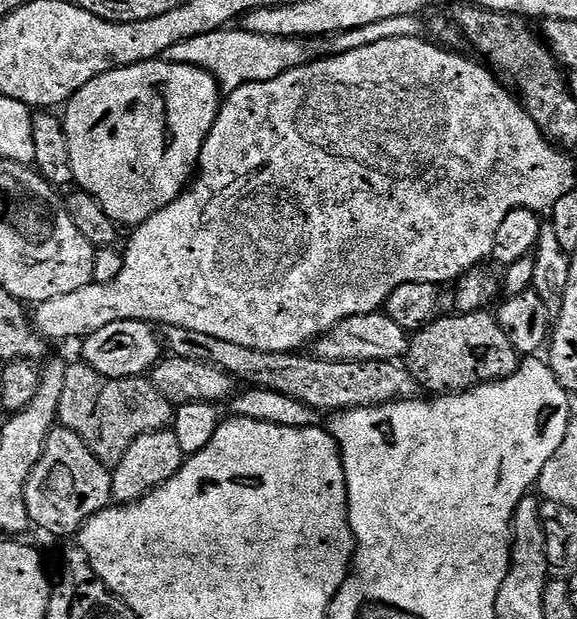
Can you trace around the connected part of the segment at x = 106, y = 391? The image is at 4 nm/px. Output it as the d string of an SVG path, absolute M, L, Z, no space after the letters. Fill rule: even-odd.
M86 362L68 363L65 390L61 393L58 423L83 437L85 446L93 450L100 462L114 466L125 458L125 450L137 438L150 432L164 431L172 423L173 406L142 376L133 378L105 378Z

